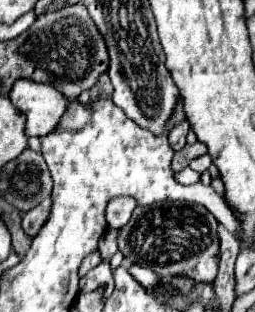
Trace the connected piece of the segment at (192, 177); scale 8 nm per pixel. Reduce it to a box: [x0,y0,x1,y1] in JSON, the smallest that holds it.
[176,167,200,185]

